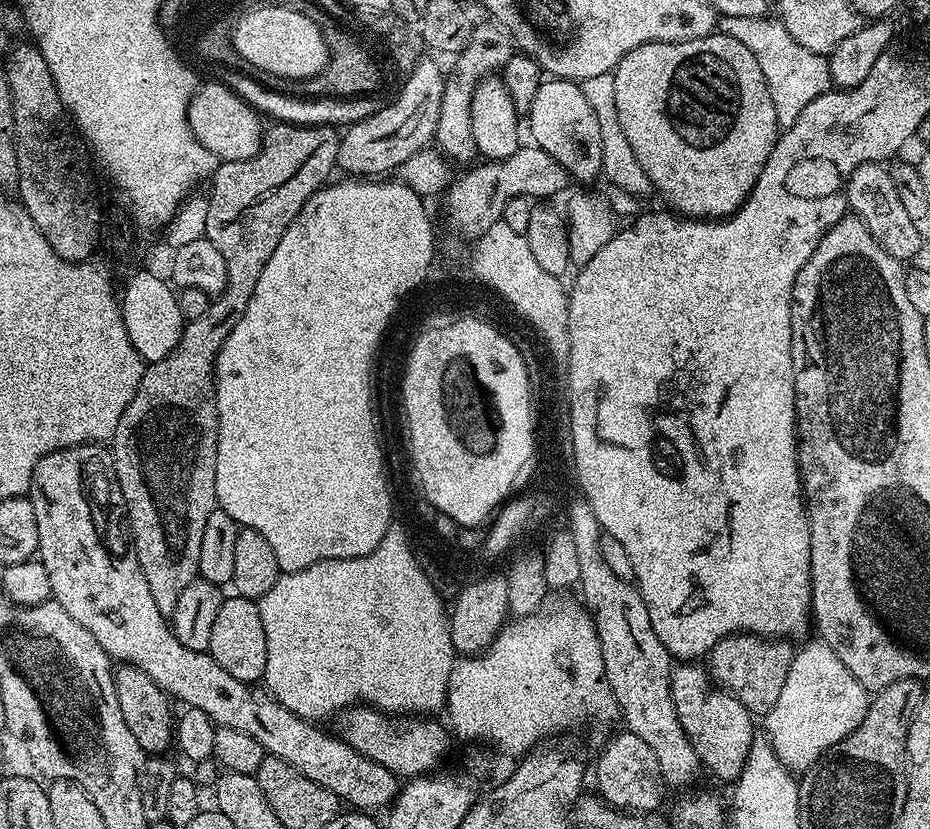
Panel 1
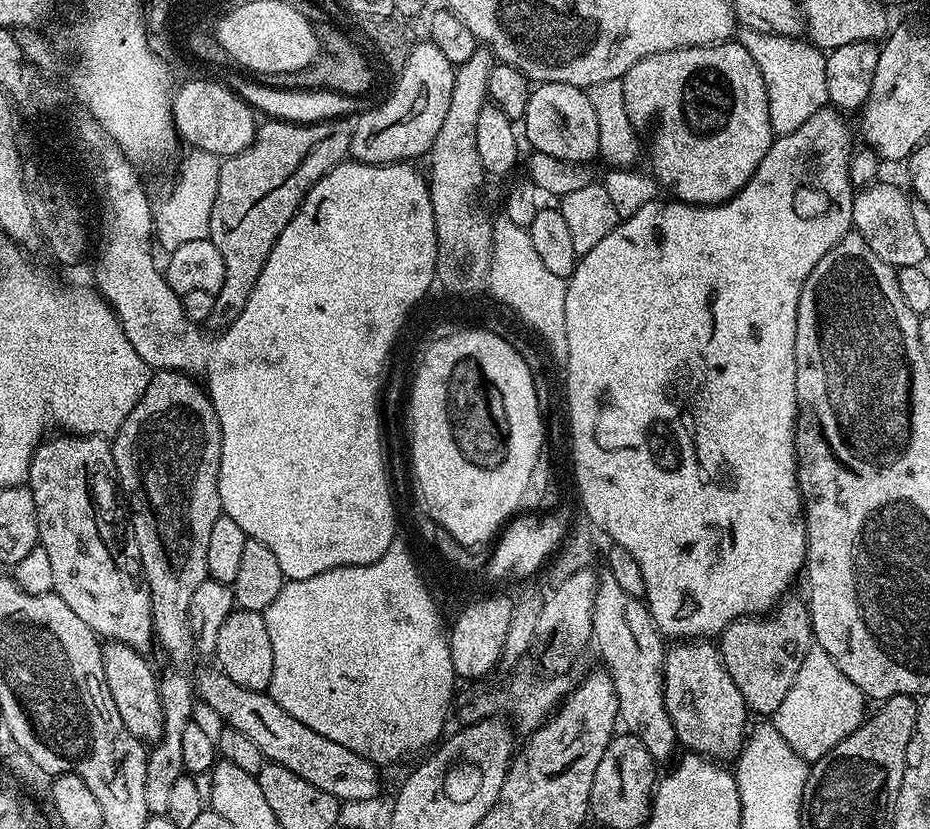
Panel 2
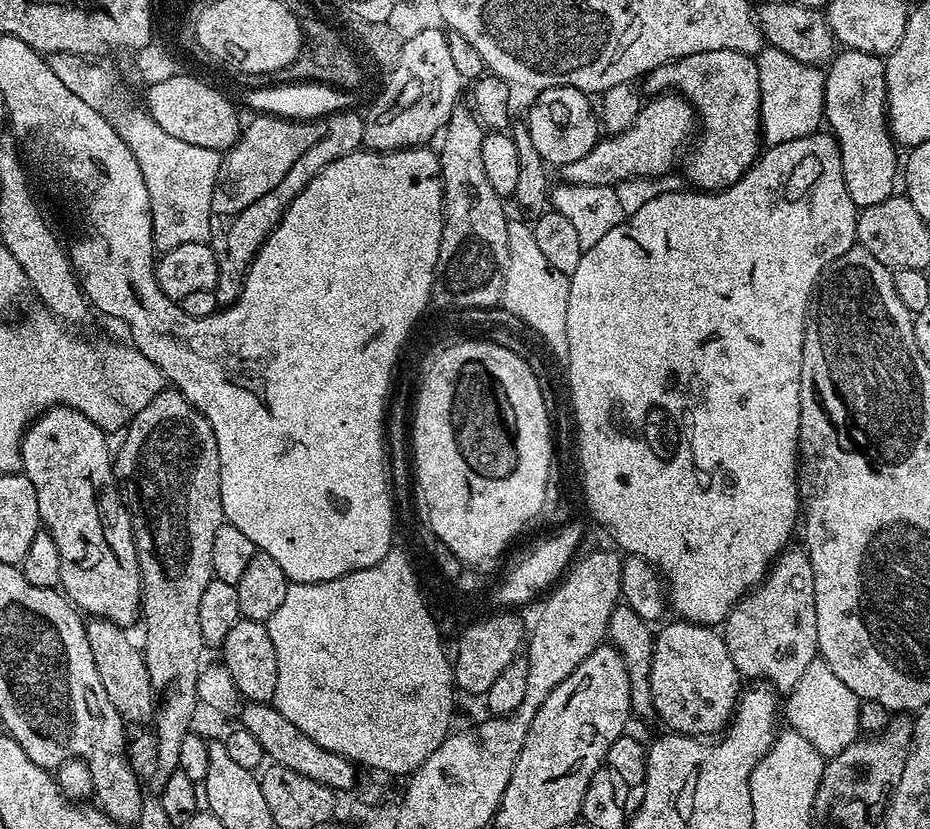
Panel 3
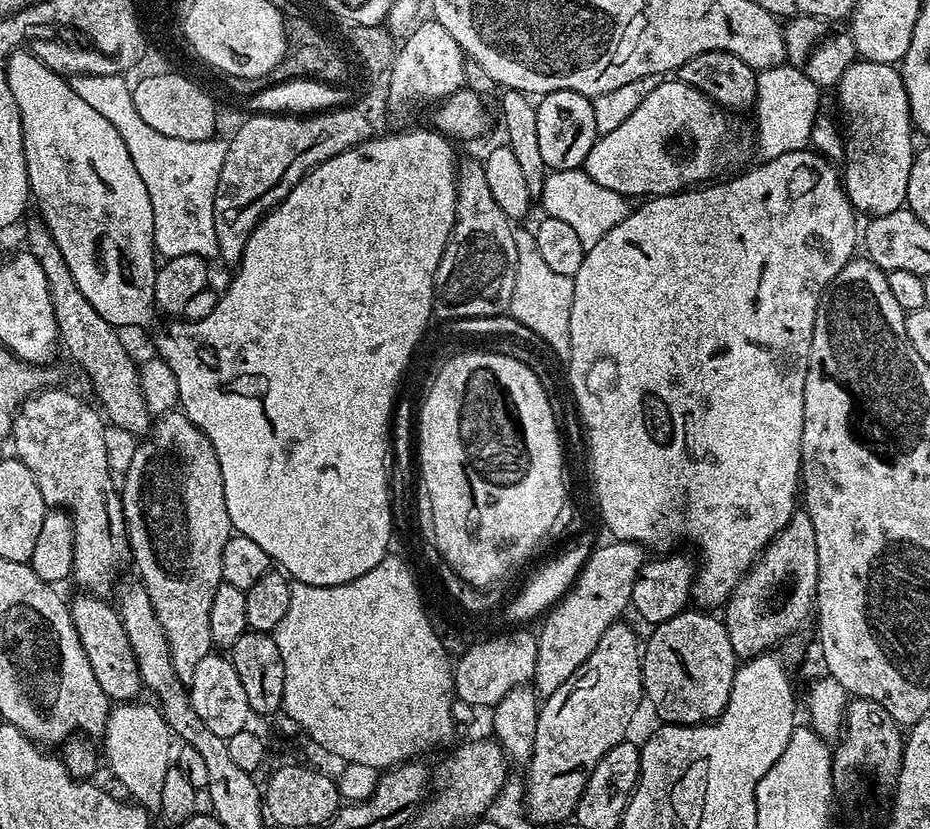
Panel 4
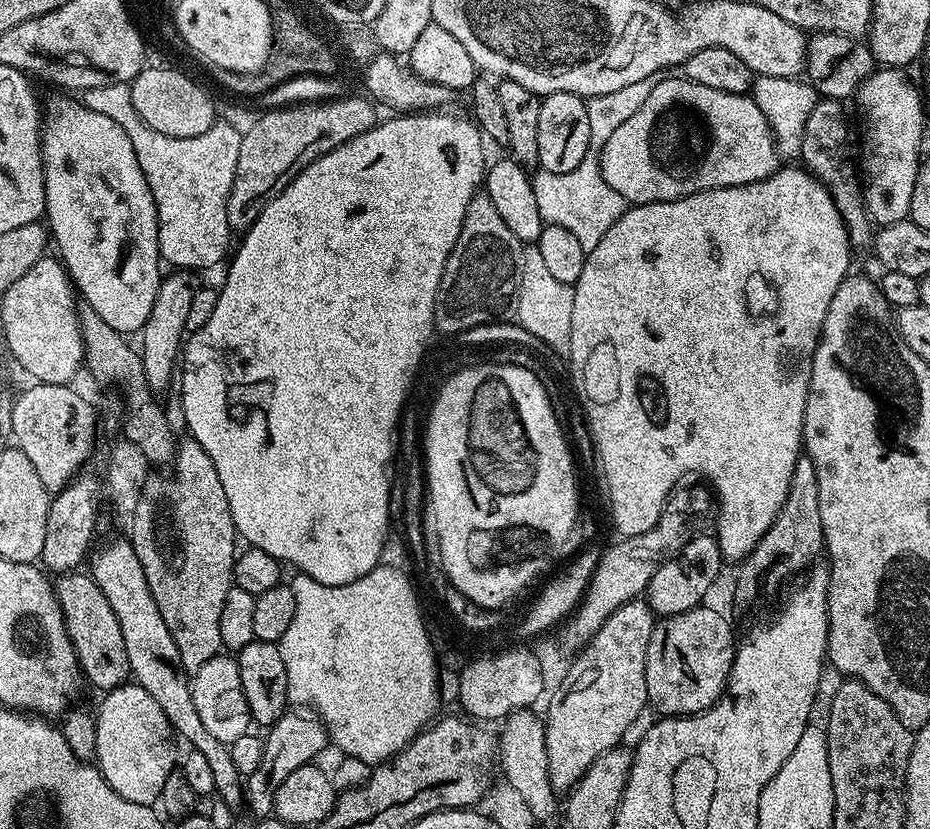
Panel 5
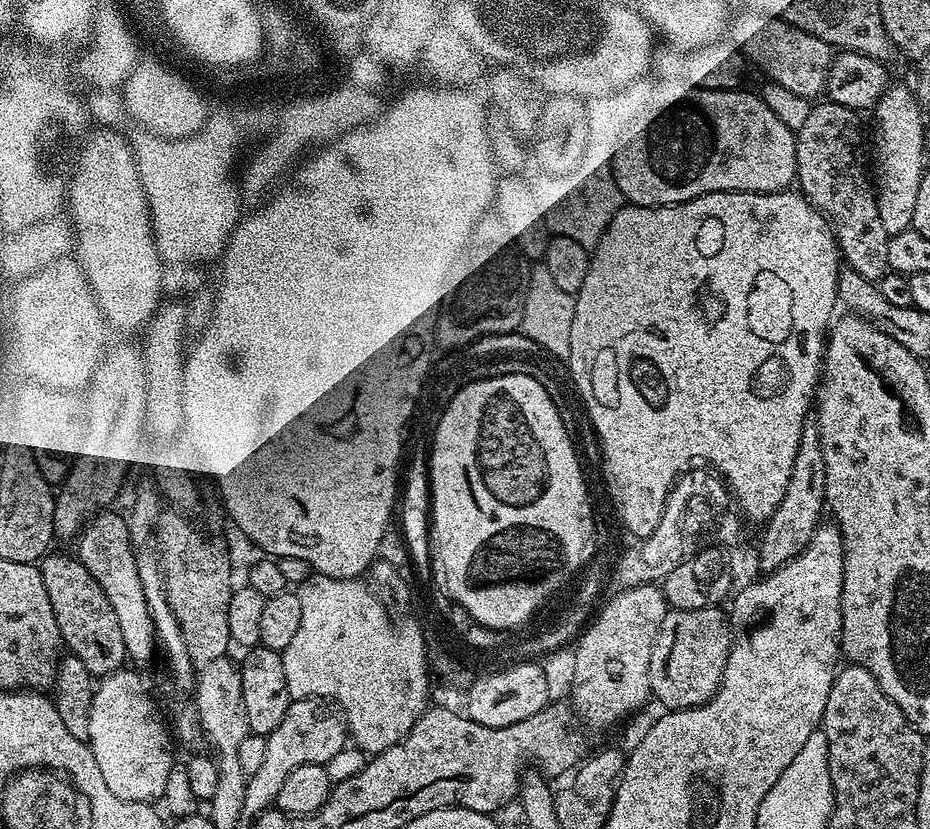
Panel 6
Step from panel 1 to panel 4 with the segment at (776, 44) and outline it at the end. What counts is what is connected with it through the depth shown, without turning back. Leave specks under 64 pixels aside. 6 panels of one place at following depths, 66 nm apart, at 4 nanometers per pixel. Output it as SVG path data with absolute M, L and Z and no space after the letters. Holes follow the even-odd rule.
M776 65L757 73L754 113L758 122L758 146L763 159L792 153L809 145L813 124L821 111L820 96L821 89L792 65Z

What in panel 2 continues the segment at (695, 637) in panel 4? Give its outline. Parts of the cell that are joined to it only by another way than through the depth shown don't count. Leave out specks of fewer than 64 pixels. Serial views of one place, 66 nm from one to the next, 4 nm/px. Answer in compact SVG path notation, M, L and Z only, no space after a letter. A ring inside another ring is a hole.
M693 638L673 645L664 654L664 701L666 714L670 714L670 722L674 722L676 739L683 747L684 744L688 747L685 749L689 753L715 758L720 762L731 761L746 743L750 717L748 704L742 698L738 686L734 686L734 678L730 678L715 643L704 638Z

